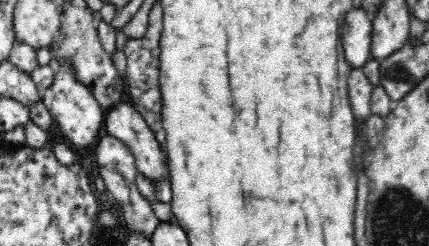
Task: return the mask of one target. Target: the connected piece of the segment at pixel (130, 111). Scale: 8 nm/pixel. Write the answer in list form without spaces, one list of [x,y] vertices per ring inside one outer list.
[[[121,103],[107,109],[104,118],[103,130],[106,134],[118,138],[133,153],[136,167],[139,174],[143,174],[152,183],[161,179],[169,179],[168,156],[166,151],[161,148],[155,138],[154,132],[147,126],[145,119],[129,103]]]

